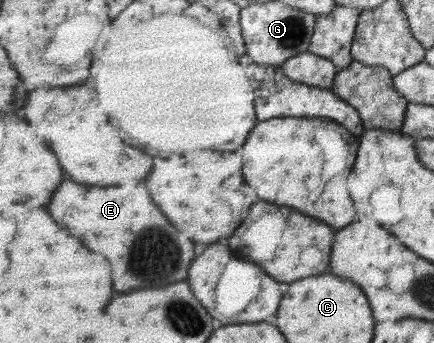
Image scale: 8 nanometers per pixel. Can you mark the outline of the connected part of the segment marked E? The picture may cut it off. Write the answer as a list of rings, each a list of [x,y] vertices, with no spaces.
[[[67,178],[55,192],[49,212],[53,212],[57,224],[69,228],[69,232],[85,240],[89,248],[109,256],[113,264],[113,282],[119,292],[129,292],[133,288],[163,288],[189,278],[187,274],[197,256],[197,246],[185,232],[175,230],[165,214],[161,218],[161,210],[151,200],[145,184],[105,188],[105,184],[79,184]]]

